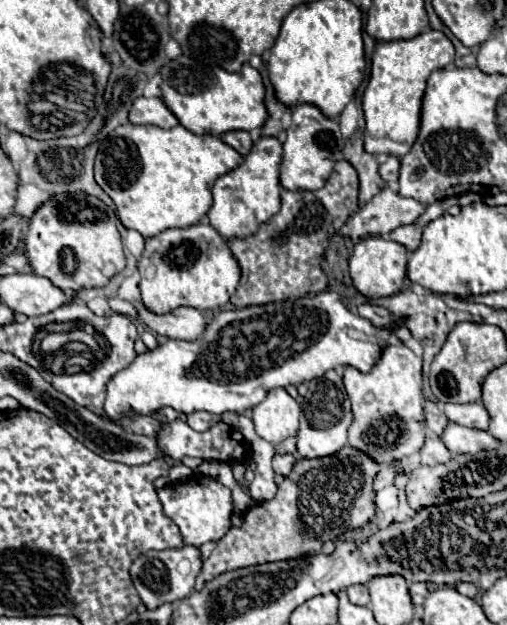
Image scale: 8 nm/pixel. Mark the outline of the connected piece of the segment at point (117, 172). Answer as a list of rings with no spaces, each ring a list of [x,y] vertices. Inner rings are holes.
[[[121,125],[101,143],[97,161],[95,161],[95,181],[99,187],[113,199],[117,205],[117,217],[127,229],[139,231],[143,237],[153,237],[171,227],[189,227],[201,221],[201,217],[209,211],[211,185],[217,177],[235,169],[241,163],[241,155],[225,145],[219,137],[213,135],[195,135],[187,131],[183,125],[173,129],[161,129],[155,125]]]

